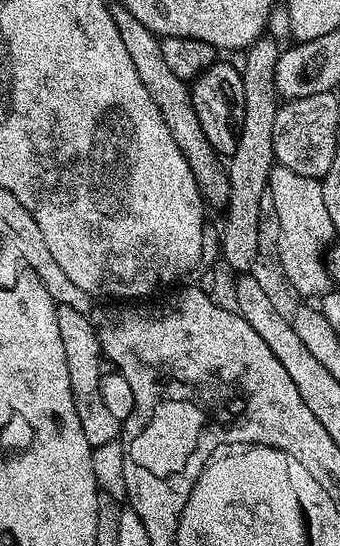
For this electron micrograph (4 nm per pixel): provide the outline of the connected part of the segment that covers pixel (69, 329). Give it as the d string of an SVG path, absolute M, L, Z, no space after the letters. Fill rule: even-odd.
M62 304L57 306L55 319L59 326L59 338L63 342L63 355L67 358L67 374L71 374L71 394L79 414L79 426L83 426L83 435L87 437L90 446L94 449L104 446L120 437L123 420L105 405L105 396L101 393L103 353L93 329L93 321L86 313L71 310L71 306Z

